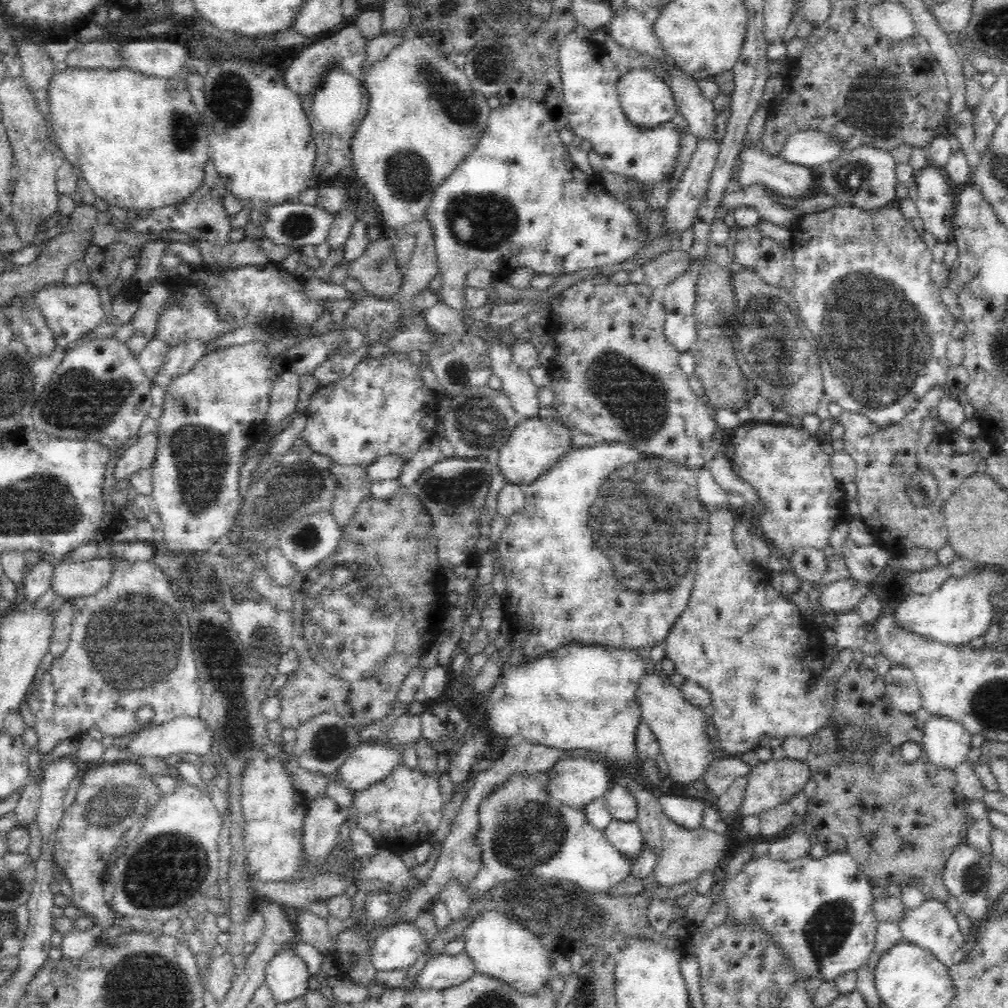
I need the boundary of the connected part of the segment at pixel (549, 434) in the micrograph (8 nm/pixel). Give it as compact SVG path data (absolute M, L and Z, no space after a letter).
M546 417L522 419L506 436L502 446L497 450L498 474L514 485L531 484L562 452L570 448L570 436L573 431Z

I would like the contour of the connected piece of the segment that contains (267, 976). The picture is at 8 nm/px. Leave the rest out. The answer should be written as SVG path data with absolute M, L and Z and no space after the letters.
M278 950L263 966L260 987L267 988L275 1003L290 1002L307 991L309 971L291 950Z

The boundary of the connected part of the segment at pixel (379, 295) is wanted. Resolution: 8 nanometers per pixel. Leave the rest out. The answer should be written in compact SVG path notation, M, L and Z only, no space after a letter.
M382 235L378 240L368 239L362 254L348 262L346 270L348 277L358 280L376 299L388 299L400 290L402 284L393 238Z

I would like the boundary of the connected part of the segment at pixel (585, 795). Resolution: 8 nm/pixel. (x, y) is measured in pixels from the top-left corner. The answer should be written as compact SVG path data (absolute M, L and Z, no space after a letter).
M566 758L547 772L547 790L560 800L581 808L591 800L604 797L610 778L608 766L589 758Z

